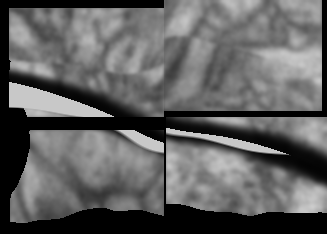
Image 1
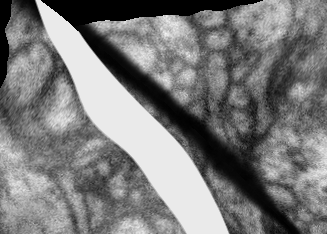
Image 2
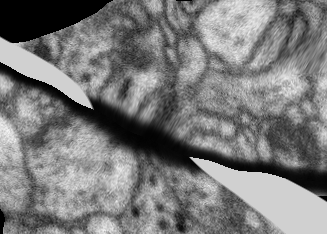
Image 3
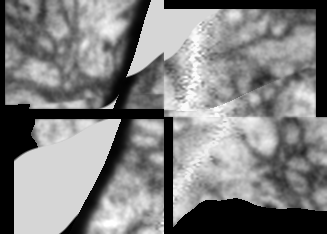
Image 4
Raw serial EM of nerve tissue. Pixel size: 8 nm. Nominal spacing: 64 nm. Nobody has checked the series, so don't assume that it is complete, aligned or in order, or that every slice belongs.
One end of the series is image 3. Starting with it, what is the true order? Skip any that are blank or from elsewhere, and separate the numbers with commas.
3, 1, 4, 2

